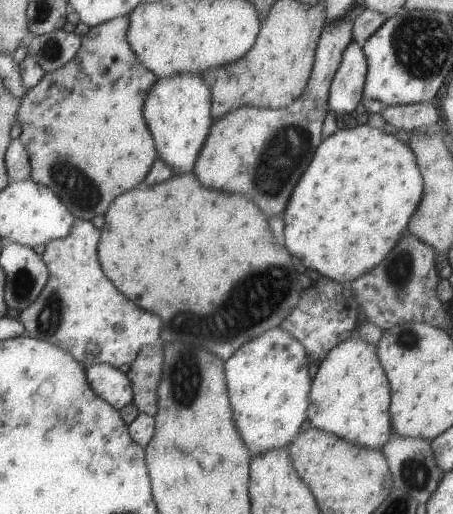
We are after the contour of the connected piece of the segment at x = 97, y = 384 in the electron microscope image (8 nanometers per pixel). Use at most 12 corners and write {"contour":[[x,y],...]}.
{"contour":[[108,364],[85,369],[90,389],[118,411],[133,393],[126,374]]}

